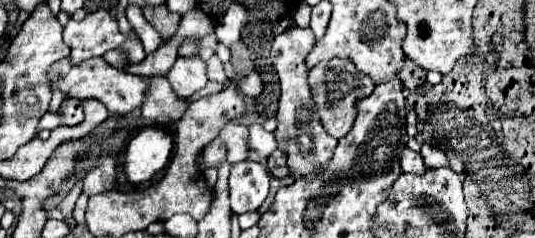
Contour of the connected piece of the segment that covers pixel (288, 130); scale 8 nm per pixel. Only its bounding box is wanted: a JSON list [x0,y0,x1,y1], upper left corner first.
[271,26,337,178]

